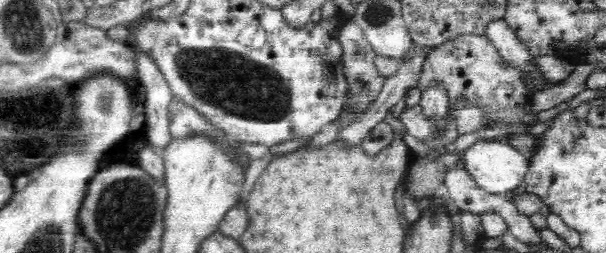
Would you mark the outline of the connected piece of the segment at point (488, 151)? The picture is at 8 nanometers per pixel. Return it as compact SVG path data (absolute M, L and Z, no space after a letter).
M503 138L493 140L477 140L469 148L463 150L463 167L476 185L489 194L505 195L524 184L524 178L529 168L529 161L517 148L513 148Z

